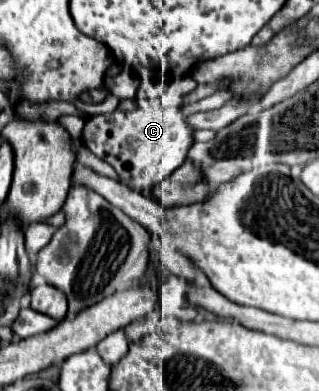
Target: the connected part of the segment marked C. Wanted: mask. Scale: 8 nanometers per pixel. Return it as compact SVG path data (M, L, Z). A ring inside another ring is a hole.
M155 102L149 110L139 106L131 112L117 108L109 114L87 116L81 141L93 154L109 162L129 188L153 188L187 160L187 152L193 144L193 128L187 118L181 102L169 108Z

